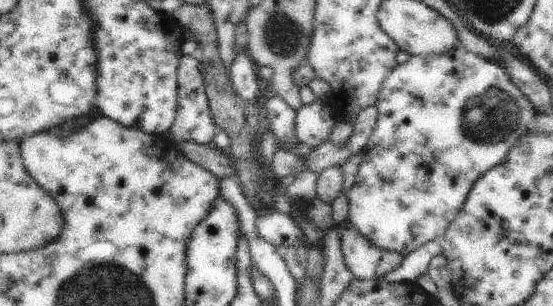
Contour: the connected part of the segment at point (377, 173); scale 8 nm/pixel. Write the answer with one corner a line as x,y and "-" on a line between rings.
461,46
441,56
430,56
428,58
410,56
406,63
397,65
384,80
376,107
379,109
377,124
362,151
362,161
359,165
355,184
347,193
349,201
349,216
347,220
377,248
395,251
401,253
404,257
421,245
441,238
444,235
446,228
454,221
454,218
464,205
466,195
468,195
472,186
488,170
496,167
506,157
510,149
520,141
522,136
530,132
528,123
537,114
530,100
518,89
517,85
514,85
507,71
500,64
469,52

